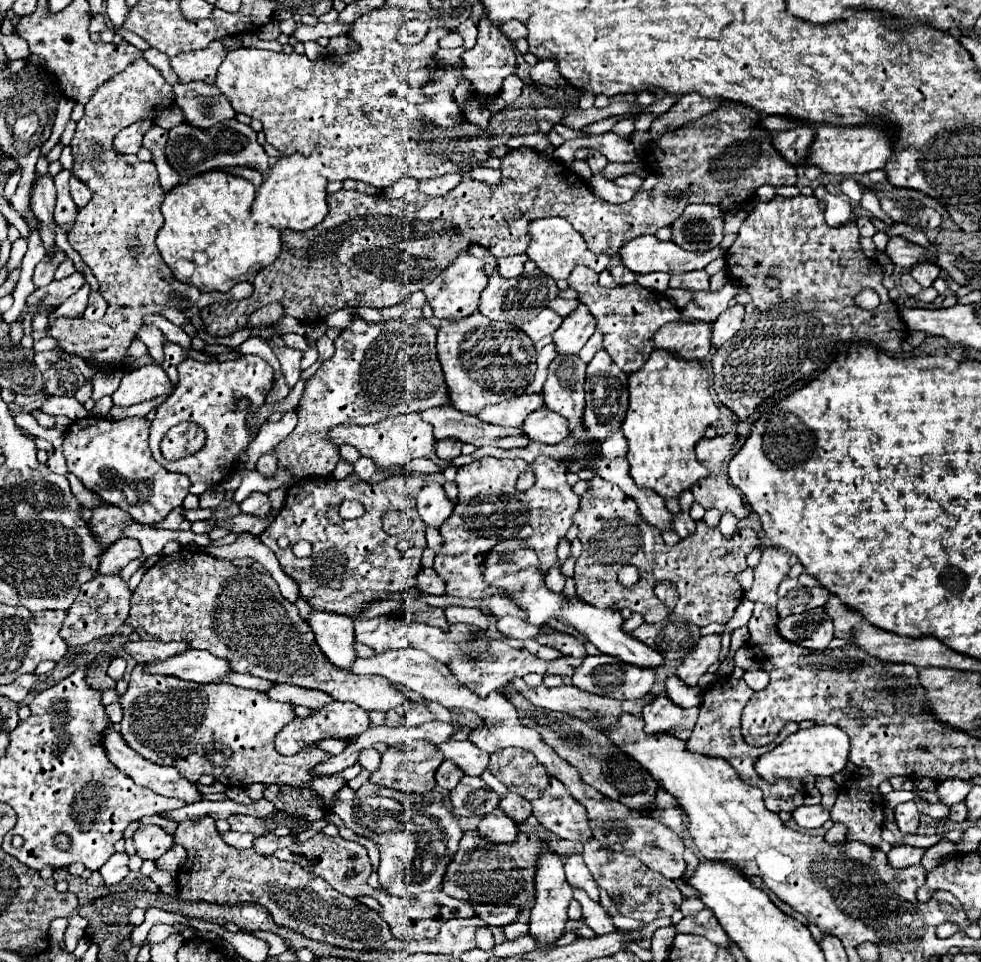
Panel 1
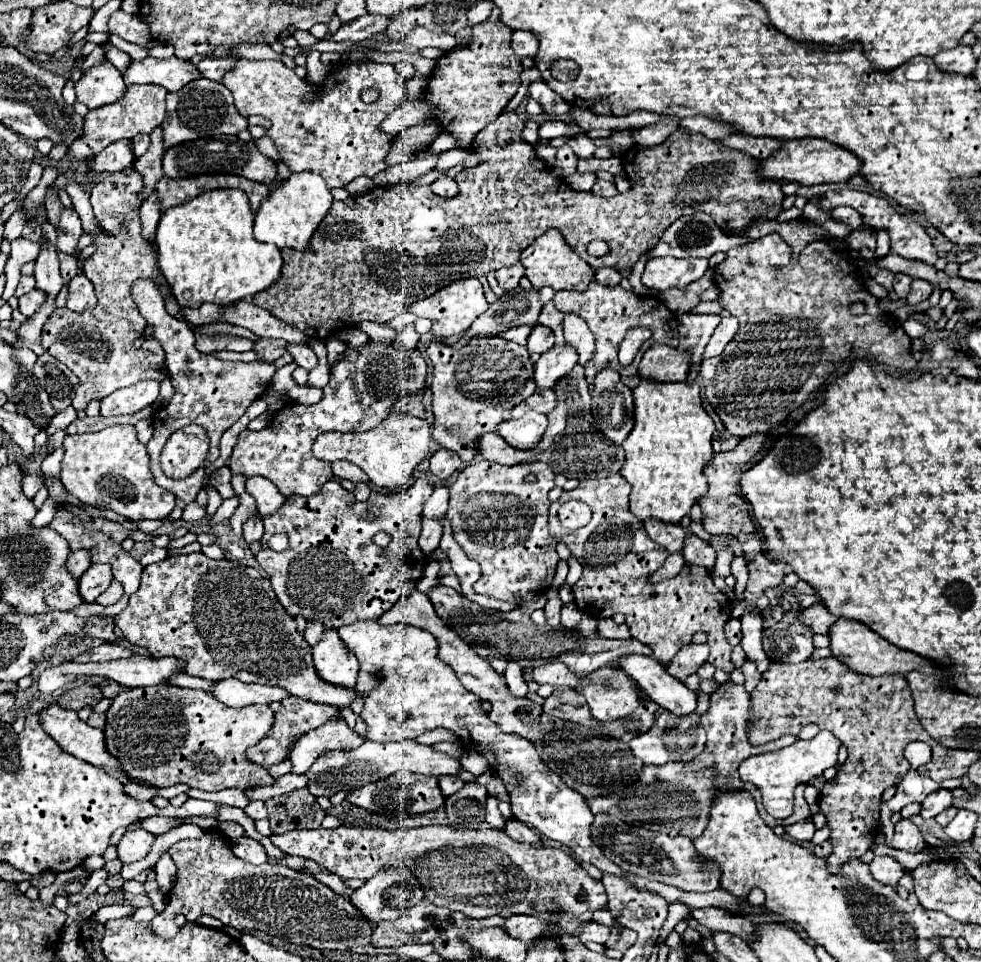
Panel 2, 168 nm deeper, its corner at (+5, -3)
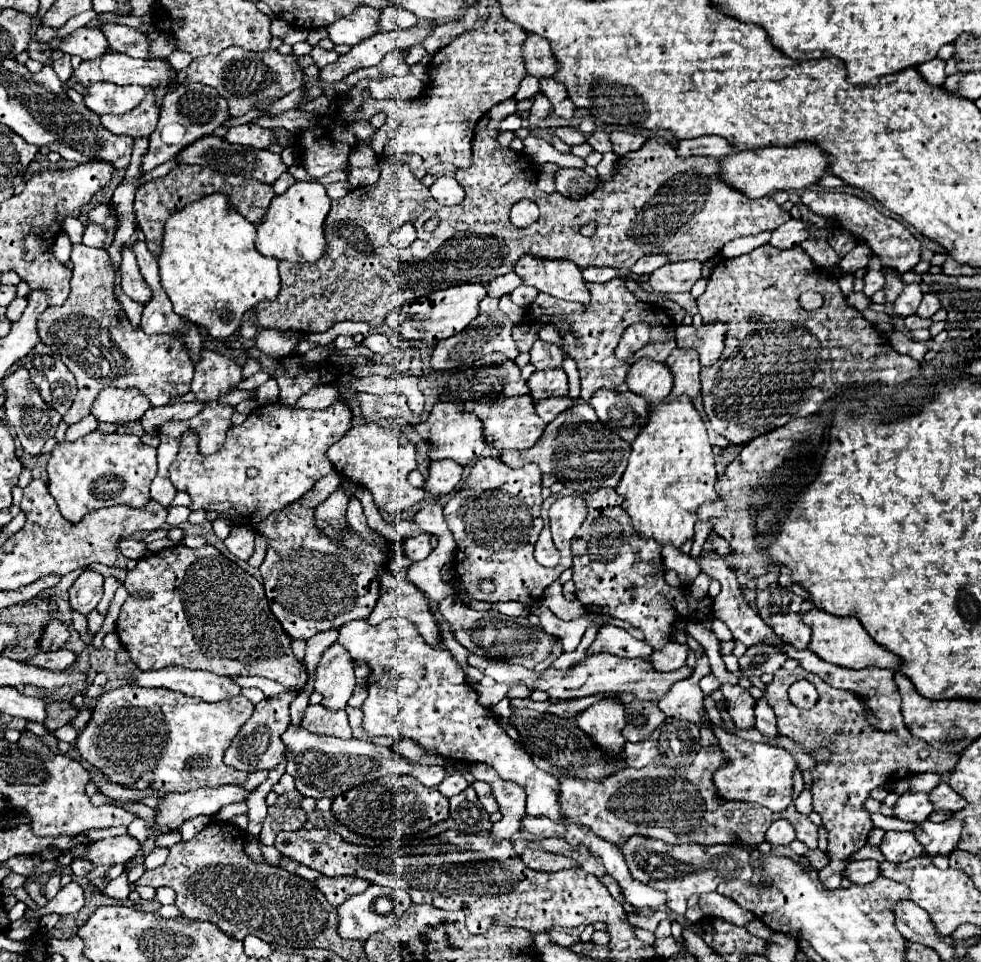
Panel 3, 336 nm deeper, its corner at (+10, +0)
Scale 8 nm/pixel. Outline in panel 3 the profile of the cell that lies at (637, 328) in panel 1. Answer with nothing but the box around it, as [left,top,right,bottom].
[512,277,676,399]

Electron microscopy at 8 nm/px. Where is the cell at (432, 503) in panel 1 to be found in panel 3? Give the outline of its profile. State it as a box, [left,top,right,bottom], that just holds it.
[404,533,432,561]

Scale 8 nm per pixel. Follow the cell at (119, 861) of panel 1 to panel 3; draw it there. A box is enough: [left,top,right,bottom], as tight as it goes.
[26,881,84,917]

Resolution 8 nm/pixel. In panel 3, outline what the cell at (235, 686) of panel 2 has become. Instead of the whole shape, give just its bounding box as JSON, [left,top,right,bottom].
[128,667,240,703]

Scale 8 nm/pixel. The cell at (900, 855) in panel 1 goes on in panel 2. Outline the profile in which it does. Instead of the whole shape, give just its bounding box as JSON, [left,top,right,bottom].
[869,856,905,886]

